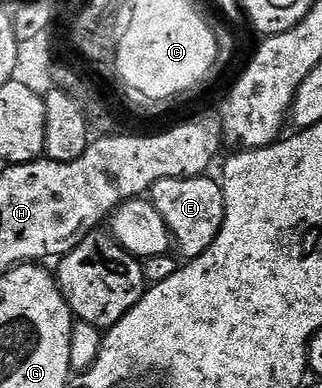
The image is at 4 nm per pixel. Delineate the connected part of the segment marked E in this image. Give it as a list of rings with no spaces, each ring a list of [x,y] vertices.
[[[211,176],[198,178],[165,178],[156,177],[151,186],[149,200],[161,212],[167,227],[171,230],[174,245],[179,246],[178,253],[184,259],[190,260],[201,256],[211,247],[213,240],[223,227],[225,204],[223,203],[223,188]]]

